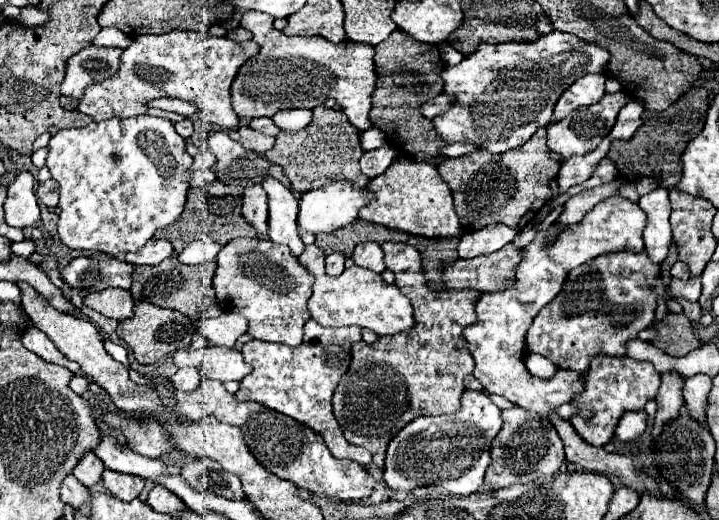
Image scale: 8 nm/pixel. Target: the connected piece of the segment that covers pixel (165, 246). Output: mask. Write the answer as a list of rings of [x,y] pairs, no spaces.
[[[148,240],[148,244],[144,244],[138,252],[130,252],[126,254],[126,262],[132,264],[132,266],[142,266],[142,264],[148,264],[148,266],[156,266],[160,264],[164,258],[168,258],[172,254],[172,244],[168,240]]]

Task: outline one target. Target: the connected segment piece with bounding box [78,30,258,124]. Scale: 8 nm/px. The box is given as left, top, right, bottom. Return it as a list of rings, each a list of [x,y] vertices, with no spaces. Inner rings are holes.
[[[172,30],[160,36],[138,36],[122,52],[120,72],[112,80],[88,88],[78,110],[92,116],[96,122],[114,118],[114,114],[140,116],[146,112],[144,104],[148,100],[168,96],[192,102],[196,116],[206,124],[214,124],[214,118],[230,118],[230,114],[236,114],[230,106],[230,86],[240,64],[256,52],[258,44],[254,40],[238,44],[226,36],[218,38],[202,32]],[[104,112],[110,116],[102,116]]]

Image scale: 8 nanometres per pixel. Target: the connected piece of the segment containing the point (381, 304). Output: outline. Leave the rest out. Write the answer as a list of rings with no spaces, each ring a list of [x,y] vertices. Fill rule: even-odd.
[[[306,246],[298,258],[308,272],[314,274],[314,294],[308,300],[312,318],[322,326],[360,326],[376,332],[378,336],[392,336],[414,326],[410,300],[392,284],[386,284],[380,274],[368,272],[366,268],[352,266],[342,272],[340,278],[332,278],[324,272],[324,254],[320,248]]]

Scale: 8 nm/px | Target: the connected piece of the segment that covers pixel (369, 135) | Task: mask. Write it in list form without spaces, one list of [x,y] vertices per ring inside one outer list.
[[[372,126],[372,128],[368,128],[368,130],[364,130],[362,134],[360,134],[360,146],[362,146],[362,150],[374,150],[374,148],[380,148],[380,146],[384,146],[386,144],[386,136],[384,136],[384,132],[380,130],[380,128],[376,128],[376,126]]]

